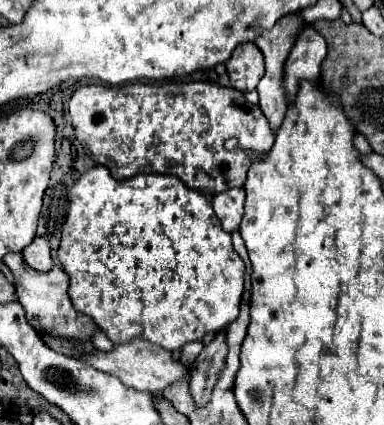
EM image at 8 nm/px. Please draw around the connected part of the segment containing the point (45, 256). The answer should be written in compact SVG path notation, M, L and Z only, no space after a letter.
M34 237L34 241L24 247L22 257L36 271L50 271L52 269L50 245L48 245L46 237Z

